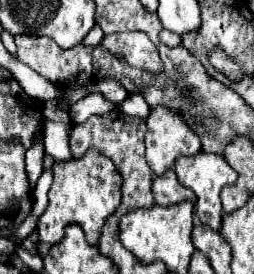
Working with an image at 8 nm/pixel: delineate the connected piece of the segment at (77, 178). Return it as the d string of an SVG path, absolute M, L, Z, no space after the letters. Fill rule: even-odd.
M91 149L81 159L71 159L65 163L57 161L53 165L49 205L37 223L39 241L55 245L63 239L65 227L69 223L77 223L83 227L87 241L97 247L97 239L101 237L101 227L105 225L105 219L113 215L113 211L119 205L121 205L121 173L117 171L109 157L103 157L101 153Z

